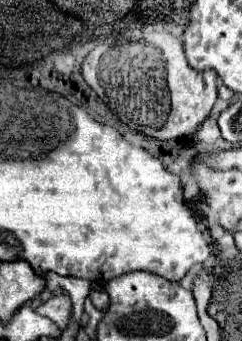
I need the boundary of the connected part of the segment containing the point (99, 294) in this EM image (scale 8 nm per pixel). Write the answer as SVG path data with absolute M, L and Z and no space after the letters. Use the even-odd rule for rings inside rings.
M91 290L89 298L97 310L105 310L109 306L109 296L105 290Z

